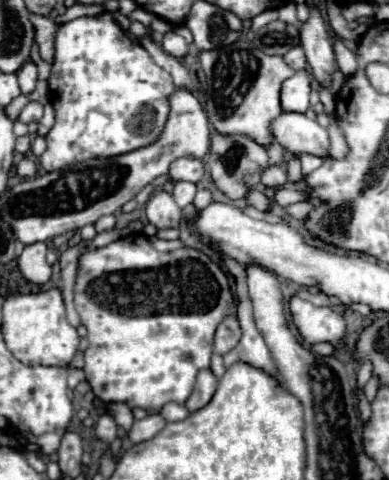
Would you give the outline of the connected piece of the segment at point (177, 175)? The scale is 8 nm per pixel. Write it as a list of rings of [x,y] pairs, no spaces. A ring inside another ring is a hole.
[[[176,159],[170,165],[170,181],[192,181],[198,183],[204,175],[204,163],[198,159]]]

